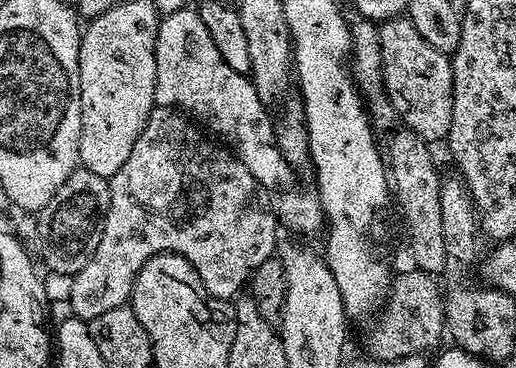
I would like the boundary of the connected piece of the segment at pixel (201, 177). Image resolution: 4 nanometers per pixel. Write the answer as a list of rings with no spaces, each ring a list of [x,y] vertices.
[[[156,106],[150,112],[150,116],[134,144],[134,152],[130,152],[130,156],[126,159],[126,164],[122,164],[122,168],[118,168],[118,172],[108,183],[110,188],[110,208],[104,221],[102,236],[98,240],[98,248],[94,248],[90,260],[86,260],[84,267],[72,275],[72,287],[70,288],[68,304],[73,315],[90,323],[98,316],[102,316],[102,312],[110,312],[110,308],[118,308],[125,305],[131,299],[132,285],[142,268],[142,264],[146,264],[146,260],[150,260],[155,254],[181,254],[198,272],[198,276],[204,285],[203,291],[208,295],[209,299],[229,298],[229,300],[232,300],[243,291],[240,290],[243,286],[245,289],[249,285],[252,273],[263,262],[277,253],[278,237],[276,238],[276,230],[278,231],[278,215],[273,203],[271,201],[268,203],[269,195],[264,187],[258,184],[258,180],[254,180],[254,176],[250,176],[249,170],[246,169],[246,164],[239,162],[231,149],[217,144],[211,137],[208,137],[209,139],[204,138],[203,133],[205,134],[205,131],[199,125],[193,124],[181,111],[171,106]]]

